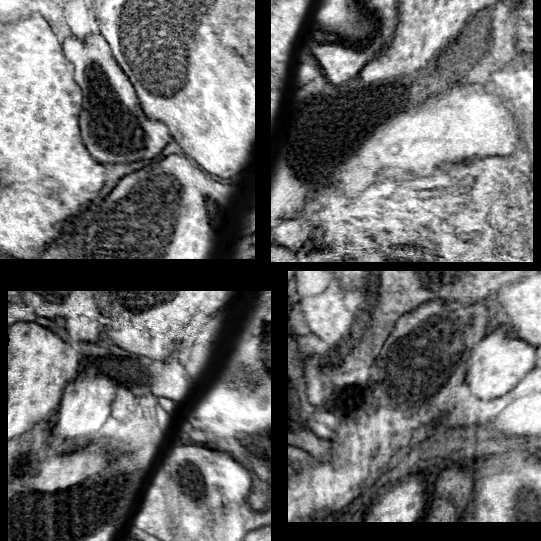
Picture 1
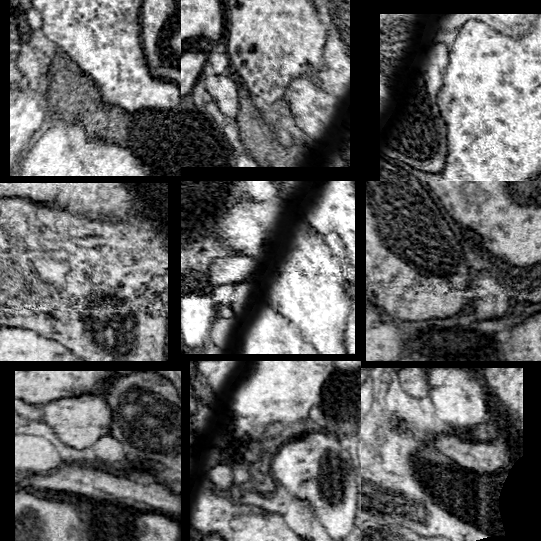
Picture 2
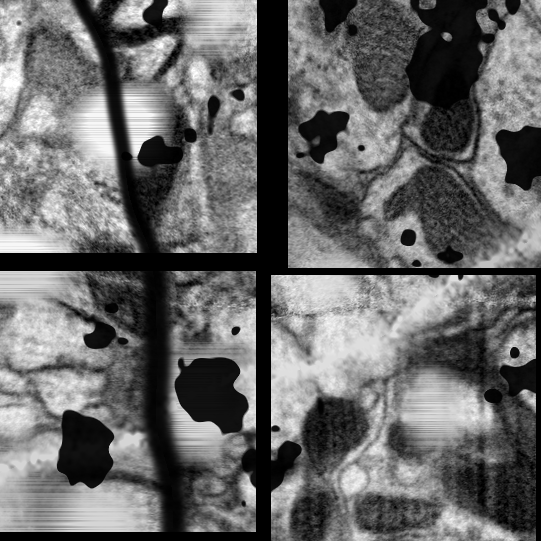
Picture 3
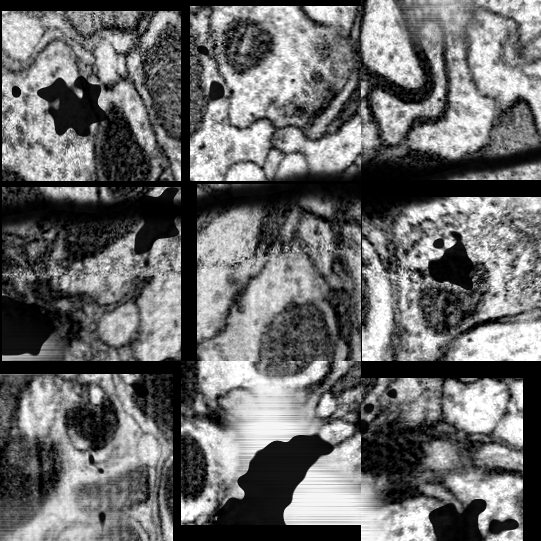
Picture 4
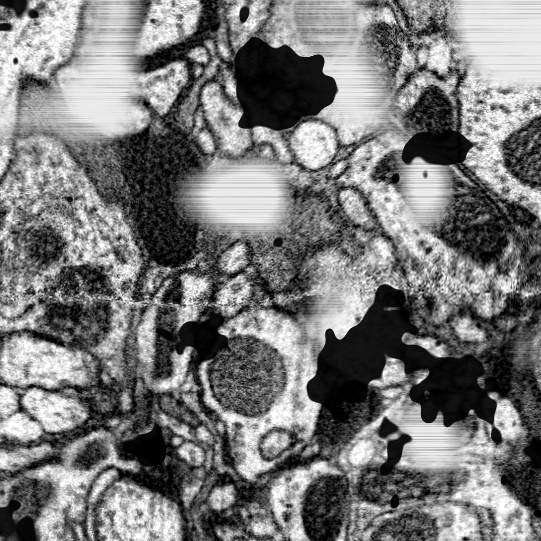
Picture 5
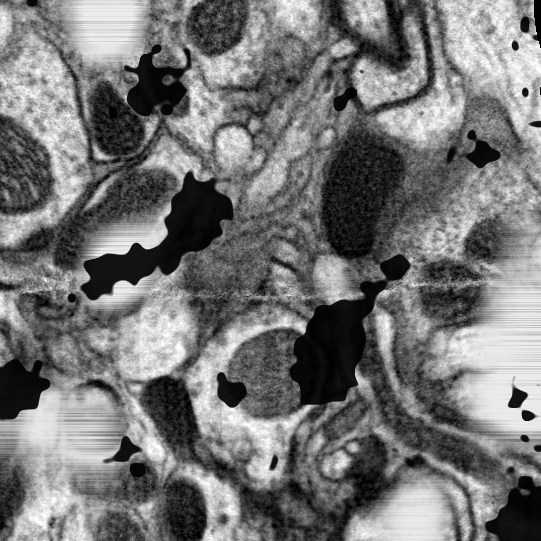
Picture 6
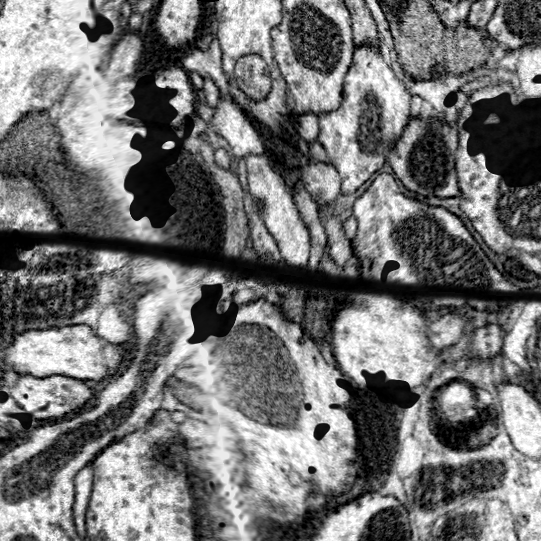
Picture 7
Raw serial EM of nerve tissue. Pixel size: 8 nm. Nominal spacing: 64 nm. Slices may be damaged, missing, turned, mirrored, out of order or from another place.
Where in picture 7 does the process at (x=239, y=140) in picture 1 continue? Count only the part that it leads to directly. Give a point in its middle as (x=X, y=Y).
(x=375, y=104)

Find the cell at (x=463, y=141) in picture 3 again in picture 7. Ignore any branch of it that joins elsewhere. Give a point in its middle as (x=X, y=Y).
(x=424, y=159)

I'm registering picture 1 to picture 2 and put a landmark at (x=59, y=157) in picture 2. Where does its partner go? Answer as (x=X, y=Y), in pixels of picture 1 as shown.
(x=471, y=121)

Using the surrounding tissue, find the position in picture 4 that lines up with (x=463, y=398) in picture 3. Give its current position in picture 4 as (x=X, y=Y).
(x=45, y=387)

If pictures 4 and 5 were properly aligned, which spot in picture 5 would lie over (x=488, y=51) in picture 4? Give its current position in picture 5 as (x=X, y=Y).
(x=50, y=19)

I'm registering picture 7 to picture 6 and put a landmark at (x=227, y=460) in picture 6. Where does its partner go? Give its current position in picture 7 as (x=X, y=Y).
(x=328, y=487)

